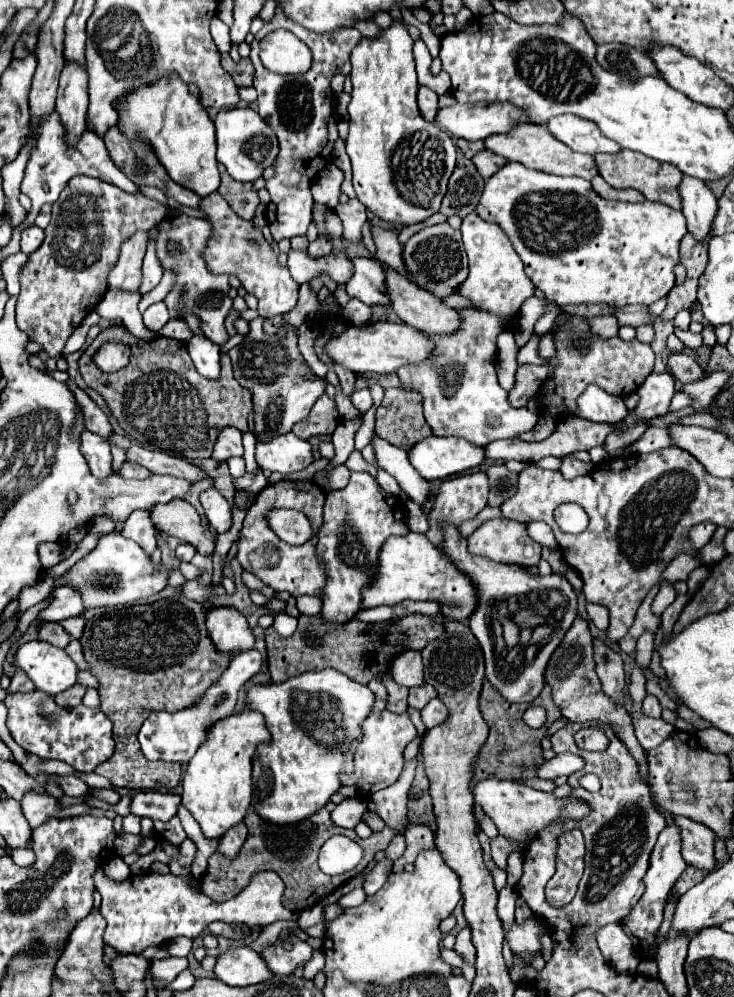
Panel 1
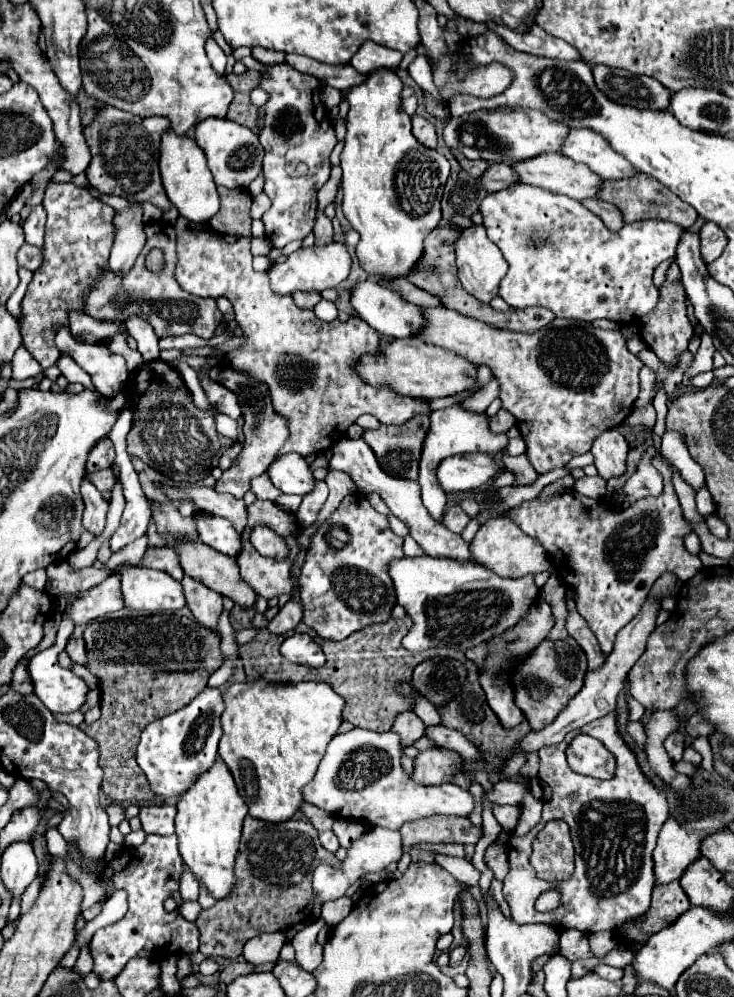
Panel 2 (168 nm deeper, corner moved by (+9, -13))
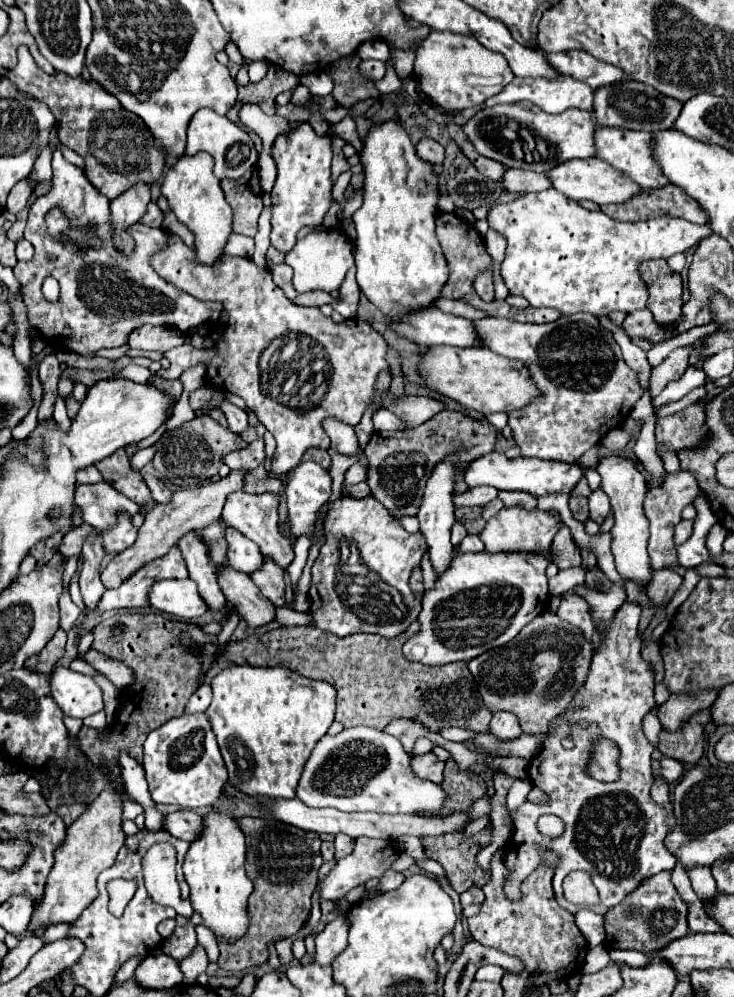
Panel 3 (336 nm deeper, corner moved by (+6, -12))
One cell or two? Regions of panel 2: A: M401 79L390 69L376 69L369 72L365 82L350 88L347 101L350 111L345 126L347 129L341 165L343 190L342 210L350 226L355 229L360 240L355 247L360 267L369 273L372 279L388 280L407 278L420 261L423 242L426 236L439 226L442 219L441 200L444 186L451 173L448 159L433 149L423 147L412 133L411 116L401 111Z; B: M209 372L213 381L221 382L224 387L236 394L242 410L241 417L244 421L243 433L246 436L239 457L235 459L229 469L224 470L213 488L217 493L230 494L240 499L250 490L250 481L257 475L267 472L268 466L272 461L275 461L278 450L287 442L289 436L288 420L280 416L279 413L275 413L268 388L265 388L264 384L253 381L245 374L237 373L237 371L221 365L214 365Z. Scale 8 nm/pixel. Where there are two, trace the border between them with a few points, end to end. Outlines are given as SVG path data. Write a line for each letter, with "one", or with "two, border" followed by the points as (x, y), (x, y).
A: one
B: one

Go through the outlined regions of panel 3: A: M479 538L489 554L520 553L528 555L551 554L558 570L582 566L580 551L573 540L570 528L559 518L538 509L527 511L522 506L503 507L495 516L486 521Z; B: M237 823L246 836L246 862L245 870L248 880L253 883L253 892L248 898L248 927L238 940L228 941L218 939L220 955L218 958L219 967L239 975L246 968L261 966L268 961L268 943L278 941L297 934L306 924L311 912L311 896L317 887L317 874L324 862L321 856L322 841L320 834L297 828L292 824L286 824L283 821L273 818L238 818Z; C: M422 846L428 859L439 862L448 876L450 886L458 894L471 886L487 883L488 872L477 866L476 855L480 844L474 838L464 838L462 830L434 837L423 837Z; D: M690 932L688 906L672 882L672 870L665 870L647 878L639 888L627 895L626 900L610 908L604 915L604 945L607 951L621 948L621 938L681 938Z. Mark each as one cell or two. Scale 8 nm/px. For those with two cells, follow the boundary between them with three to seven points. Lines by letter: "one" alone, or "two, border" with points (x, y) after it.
A: two, border (559, 521), (549, 547), (550, 553)
B: one
C: one
D: one

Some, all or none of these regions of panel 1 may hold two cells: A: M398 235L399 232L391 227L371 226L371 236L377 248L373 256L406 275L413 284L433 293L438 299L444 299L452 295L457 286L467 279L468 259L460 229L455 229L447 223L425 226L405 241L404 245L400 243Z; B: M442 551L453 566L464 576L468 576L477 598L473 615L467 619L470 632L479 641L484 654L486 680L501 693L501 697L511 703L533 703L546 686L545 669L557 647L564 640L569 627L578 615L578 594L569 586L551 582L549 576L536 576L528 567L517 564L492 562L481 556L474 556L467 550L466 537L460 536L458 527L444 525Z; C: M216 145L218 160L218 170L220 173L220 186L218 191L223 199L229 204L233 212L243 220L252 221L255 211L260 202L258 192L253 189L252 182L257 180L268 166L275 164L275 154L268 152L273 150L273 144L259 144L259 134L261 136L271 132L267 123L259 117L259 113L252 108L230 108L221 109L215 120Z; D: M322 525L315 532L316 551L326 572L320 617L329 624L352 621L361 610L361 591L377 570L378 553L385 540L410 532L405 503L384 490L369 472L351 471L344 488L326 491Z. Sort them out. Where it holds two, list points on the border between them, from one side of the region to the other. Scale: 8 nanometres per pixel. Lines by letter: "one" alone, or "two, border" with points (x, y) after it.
A: two, border (402, 245), (401, 257), (406, 274)
B: one
C: two, border (218, 163), (234, 179), (251, 183)
D: one

